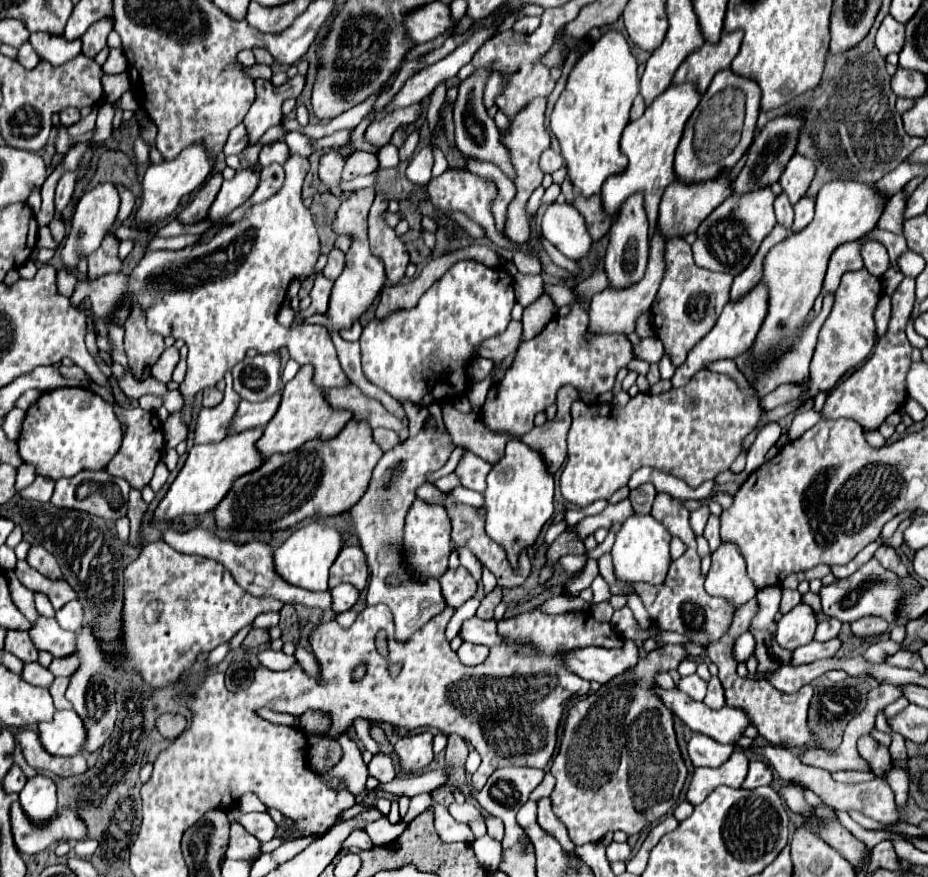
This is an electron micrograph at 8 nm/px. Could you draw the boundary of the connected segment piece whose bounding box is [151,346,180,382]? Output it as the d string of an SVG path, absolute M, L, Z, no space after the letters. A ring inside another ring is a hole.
M168 347L157 360L157 364L153 364L153 378L161 380L161 382L169 382L171 380L171 372L177 364L177 360L180 360L179 350L176 347Z

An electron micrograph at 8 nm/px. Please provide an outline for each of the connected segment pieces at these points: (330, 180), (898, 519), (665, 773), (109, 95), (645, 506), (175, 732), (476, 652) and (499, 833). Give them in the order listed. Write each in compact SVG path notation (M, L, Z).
M329 150L323 154L319 164L319 178L329 186L331 192L337 192L337 184L341 180L341 172L347 162L347 154L341 154L337 150Z
M903 512L903 514L897 514L893 520L889 520L889 522L883 526L883 530L881 530L881 538L891 538L893 532L897 530L897 526L899 526L905 518L909 518L909 514L911 514L911 512Z
M679 644L651 650L627 674L619 674L567 710L561 748L549 768L557 780L551 802L577 846L599 842L611 830L635 834L675 806L687 780L687 766L677 744L673 714L655 694L655 676L677 670L685 656Z
M127 71L117 75L105 74L102 82L107 102L117 102L121 98L121 94L131 88L131 78Z
M643 484L643 486L635 488L635 490L631 490L629 498L631 498L631 502L635 504L637 512L643 514L643 512L649 512L649 510L651 510L651 504L653 504L655 494L657 494L657 490L655 490L653 484Z
M163 714L157 720L157 728L165 738L177 738L187 728L187 718L183 714Z
M463 642L461 648L459 648L459 658L465 666L475 666L475 664L481 664L489 654L489 648L487 646L481 646L481 644L473 644L473 642Z
M485 816L485 824L487 824L487 834L489 834L493 840L501 840L501 838L503 838L505 826L503 826L503 822L499 822L499 818L495 818L495 816Z

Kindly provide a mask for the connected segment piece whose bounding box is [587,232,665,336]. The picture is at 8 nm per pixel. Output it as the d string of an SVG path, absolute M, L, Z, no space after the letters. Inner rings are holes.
M655 232L653 234L653 240L651 240L651 256L649 256L649 266L647 266L647 272L643 276L643 280L627 290L615 290L615 288L605 288L603 292L595 294L593 300L591 300L591 308L589 308L589 328L587 328L587 334L589 336L595 336L595 334L615 334L615 332L623 332L623 334L631 334L635 332L635 326L637 326L637 320L649 312L653 300L655 300L655 294L657 294L657 288L659 288L659 282L663 278L663 244L665 244L665 238Z

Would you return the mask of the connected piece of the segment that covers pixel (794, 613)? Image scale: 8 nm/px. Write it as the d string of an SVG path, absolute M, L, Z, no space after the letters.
M797 604L791 612L781 616L777 622L777 642L787 650L795 650L803 644L809 644L815 636L815 610L807 604Z

